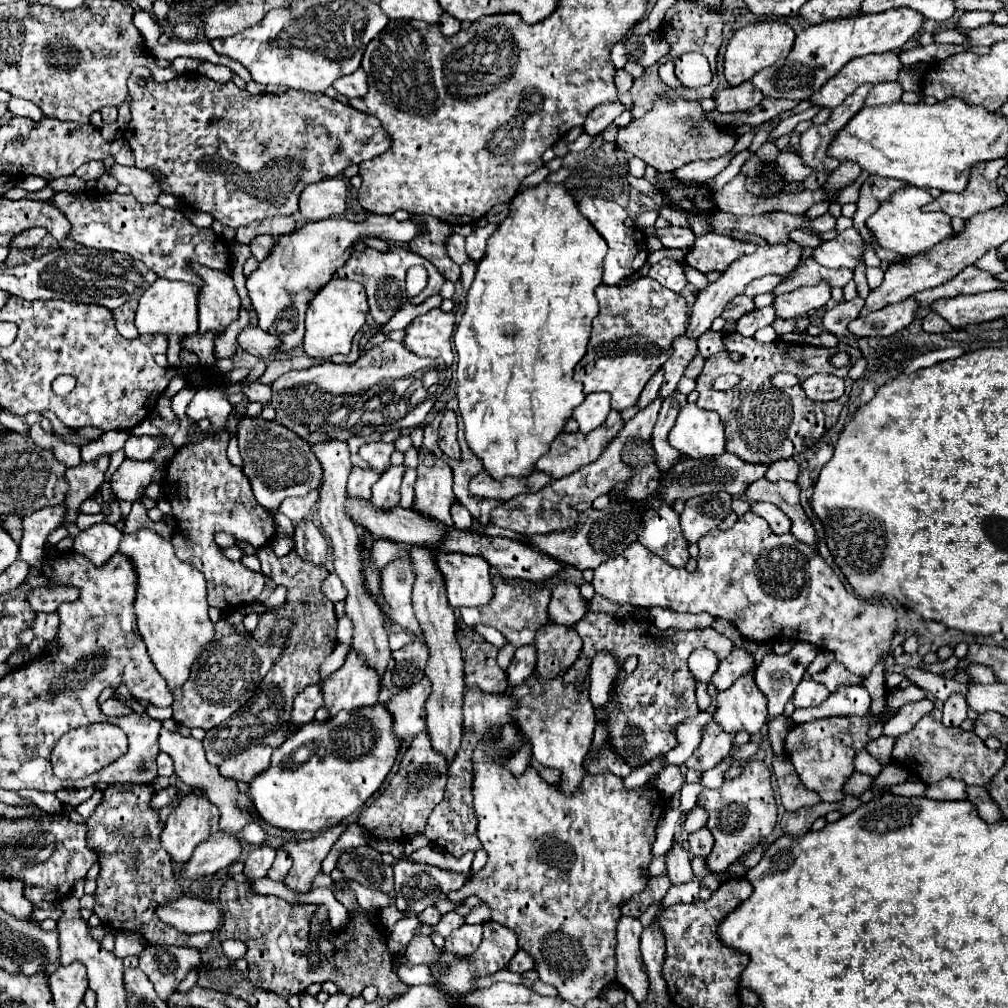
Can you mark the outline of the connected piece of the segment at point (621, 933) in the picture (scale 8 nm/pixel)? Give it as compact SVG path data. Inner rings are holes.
M623 916L617 924L617 982L623 984L633 998L643 1002L647 998L649 990L649 978L647 970L643 970L643 958L639 954L639 936L643 932L643 926L637 918Z

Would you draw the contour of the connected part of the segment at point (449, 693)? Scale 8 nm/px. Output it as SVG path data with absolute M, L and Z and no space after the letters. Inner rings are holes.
M421 546L411 548L411 560L413 568L417 574L415 586L413 586L413 610L415 616L423 628L423 636L429 648L429 662L425 668L425 676L433 684L433 692L429 694L427 700L427 732L431 736L431 744L435 746L437 752L441 752L447 760L455 758L455 750L459 750L461 744L461 708L463 708L463 658L461 658L461 648L455 636L455 612L451 604L447 602L445 586L443 586L443 576L439 568L433 562L433 548L425 550Z

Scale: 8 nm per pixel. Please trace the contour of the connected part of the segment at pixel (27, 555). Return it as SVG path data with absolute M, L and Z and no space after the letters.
M47 506L43 510L33 512L31 516L23 518L23 538L21 538L21 560L29 566L35 566L45 554L45 542L47 536L63 526L63 514L67 512L67 506Z

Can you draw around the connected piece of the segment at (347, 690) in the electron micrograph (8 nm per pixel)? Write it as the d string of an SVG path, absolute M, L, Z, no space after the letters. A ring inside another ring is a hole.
M355 650L349 652L345 664L337 672L321 682L321 692L325 708L329 710L329 718L333 718L341 710L353 712L365 706L375 706L379 690L381 686L377 672L365 666Z

